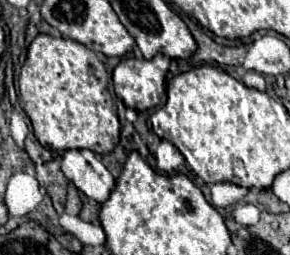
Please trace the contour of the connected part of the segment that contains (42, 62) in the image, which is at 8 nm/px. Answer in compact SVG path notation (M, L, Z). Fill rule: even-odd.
M38 34L30 48L18 80L20 106L28 114L38 142L56 152L88 148L110 154L120 138L116 104L108 92L108 74L98 56L70 38Z

